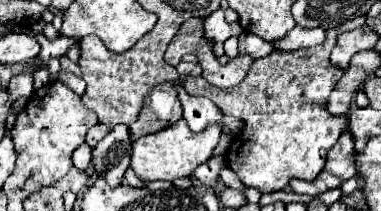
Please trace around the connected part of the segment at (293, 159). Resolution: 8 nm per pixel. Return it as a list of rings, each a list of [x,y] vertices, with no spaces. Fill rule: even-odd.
[[[328,32],[326,42],[320,46],[302,48],[302,50],[294,50],[294,52],[276,50],[264,58],[254,60],[246,78],[242,80],[242,84],[238,84],[234,88],[212,86],[202,76],[188,76],[182,82],[184,90],[190,96],[206,96],[222,110],[222,114],[238,116],[244,122],[244,130],[238,136],[234,136],[234,140],[226,152],[226,162],[246,188],[256,188],[260,192],[284,190],[288,186],[290,178],[300,178],[300,180],[310,182],[324,168],[330,146],[336,144],[342,130],[348,126],[346,116],[332,116],[326,110],[326,98],[330,96],[330,92],[334,90],[334,84],[344,74],[342,70],[338,70],[336,66],[330,64],[330,52],[336,44],[336,36],[338,34]]]

